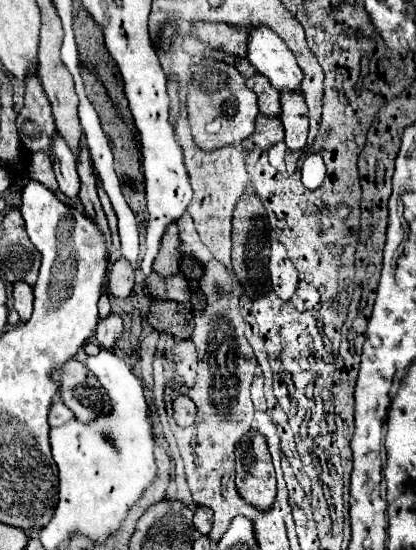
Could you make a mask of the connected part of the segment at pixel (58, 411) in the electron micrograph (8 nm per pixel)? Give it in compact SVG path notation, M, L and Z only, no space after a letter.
M55 396L53 398L53 404L51 404L51 410L49 410L49 426L51 428L61 426L61 424L65 424L71 418L73 418L73 412L61 402L59 396Z

